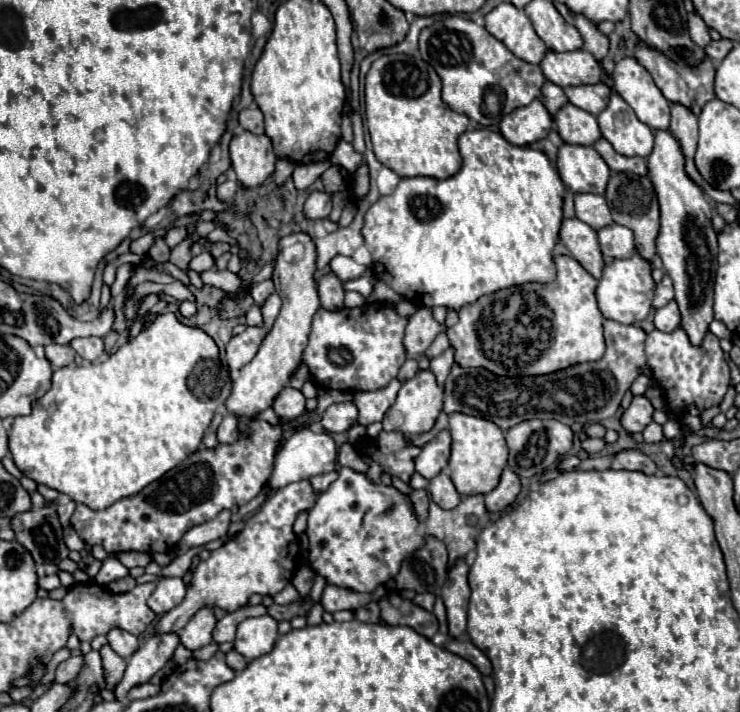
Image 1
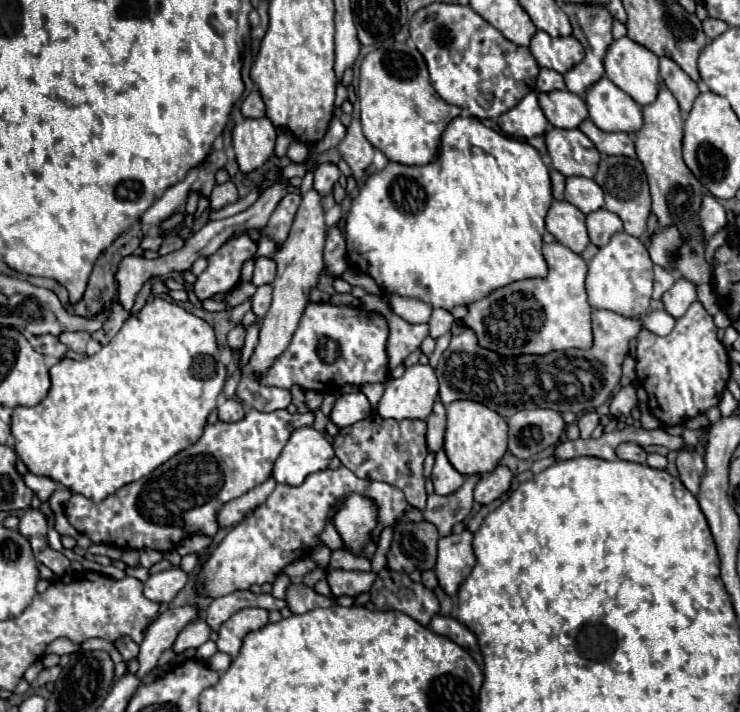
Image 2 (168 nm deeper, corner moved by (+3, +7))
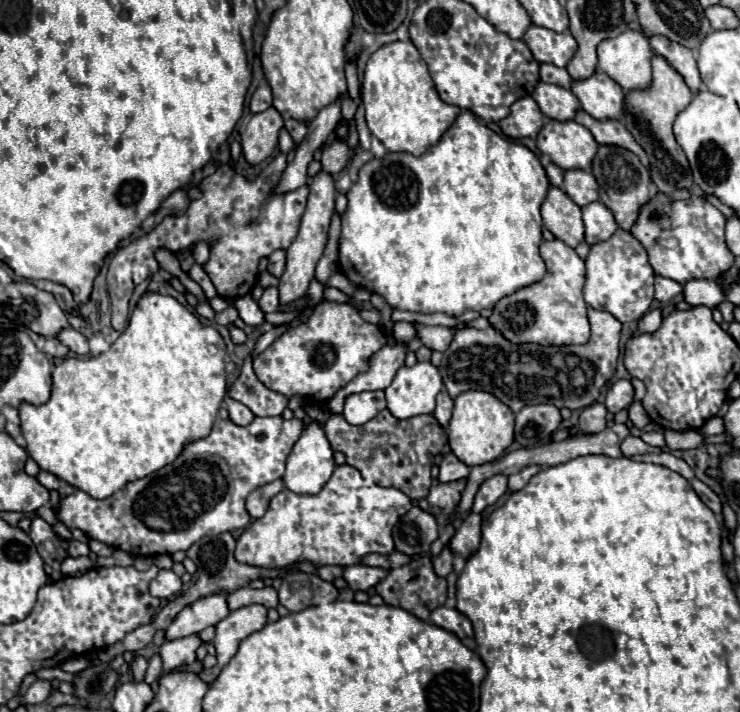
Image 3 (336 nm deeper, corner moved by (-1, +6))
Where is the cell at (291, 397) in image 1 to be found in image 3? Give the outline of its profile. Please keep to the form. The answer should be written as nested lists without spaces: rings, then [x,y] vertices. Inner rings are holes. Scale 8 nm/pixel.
[[[248,356],[238,380],[228,390],[228,398],[246,404],[256,416],[280,416],[288,404],[288,398],[266,388],[252,370],[252,358]]]

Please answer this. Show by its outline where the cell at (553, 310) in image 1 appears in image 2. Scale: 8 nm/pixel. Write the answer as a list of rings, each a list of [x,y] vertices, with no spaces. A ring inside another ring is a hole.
[[[560,243],[544,245],[542,253],[550,269],[548,277],[514,281],[468,305],[462,323],[476,333],[480,347],[504,357],[592,347],[592,307],[584,287],[588,275],[586,261]]]

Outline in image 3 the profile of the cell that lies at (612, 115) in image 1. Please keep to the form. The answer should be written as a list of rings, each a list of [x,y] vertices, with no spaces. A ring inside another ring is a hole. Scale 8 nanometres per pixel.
[[[596,70],[584,80],[574,80],[570,90],[580,100],[582,110],[592,114],[594,118],[604,120],[622,116],[624,92],[606,72]]]

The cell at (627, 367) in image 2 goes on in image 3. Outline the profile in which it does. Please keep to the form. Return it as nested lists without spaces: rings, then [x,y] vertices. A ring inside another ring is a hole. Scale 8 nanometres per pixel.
[[[656,308],[656,310],[650,310],[644,314],[644,318],[638,320],[638,328],[634,334],[644,334],[644,332],[654,332],[662,322],[662,310]]]

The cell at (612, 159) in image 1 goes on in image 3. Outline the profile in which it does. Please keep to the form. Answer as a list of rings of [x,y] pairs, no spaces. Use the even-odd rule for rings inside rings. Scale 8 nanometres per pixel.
[[[578,110],[574,120],[578,124],[584,124],[594,140],[598,144],[616,144],[616,146],[622,146],[622,148],[628,148],[630,152],[634,152],[636,156],[640,156],[640,162],[648,168],[648,158],[646,158],[646,152],[642,150],[642,146],[632,138],[632,134],[624,128],[624,124],[620,120],[596,120],[592,116],[588,116],[588,112],[584,110]]]

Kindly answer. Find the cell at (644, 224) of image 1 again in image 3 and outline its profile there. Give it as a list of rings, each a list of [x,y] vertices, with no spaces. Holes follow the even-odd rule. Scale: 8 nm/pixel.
[[[598,146],[598,152],[592,160],[592,174],[600,186],[600,202],[606,208],[610,208],[610,212],[614,214],[614,218],[622,230],[630,230],[638,218],[640,206],[644,206],[650,198],[650,190],[648,190],[650,174],[648,174],[648,170],[640,164],[638,156],[626,148]]]

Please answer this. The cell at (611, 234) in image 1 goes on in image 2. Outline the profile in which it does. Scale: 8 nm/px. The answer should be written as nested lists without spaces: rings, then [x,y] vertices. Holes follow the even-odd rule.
[[[598,209],[594,213],[588,213],[586,215],[586,227],[588,227],[590,241],[598,247],[608,245],[608,239],[612,239],[612,235],[616,231],[624,229],[624,225],[620,223],[620,217],[606,211],[606,209]]]

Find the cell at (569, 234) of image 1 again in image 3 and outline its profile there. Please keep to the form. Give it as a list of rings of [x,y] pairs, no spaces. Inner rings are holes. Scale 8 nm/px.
[[[550,186],[540,206],[544,226],[570,248],[576,248],[584,240],[584,222],[580,206],[576,206],[568,194],[556,186]]]

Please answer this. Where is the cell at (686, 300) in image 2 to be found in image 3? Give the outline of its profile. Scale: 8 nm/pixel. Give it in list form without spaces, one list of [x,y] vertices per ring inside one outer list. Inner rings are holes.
[[[690,280],[684,294],[686,302],[692,306],[714,308],[724,300],[724,292],[716,280]]]

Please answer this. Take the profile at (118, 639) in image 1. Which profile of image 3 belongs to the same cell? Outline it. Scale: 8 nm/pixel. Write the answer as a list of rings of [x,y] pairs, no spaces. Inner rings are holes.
[[[136,656],[130,664],[130,670],[134,674],[134,680],[136,682],[142,682],[144,680],[144,674],[146,674],[146,668],[148,668],[148,662],[142,658],[142,656]]]

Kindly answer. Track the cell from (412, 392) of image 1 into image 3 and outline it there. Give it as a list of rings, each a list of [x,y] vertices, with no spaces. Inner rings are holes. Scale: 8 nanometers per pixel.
[[[418,362],[412,368],[402,366],[386,388],[388,410],[400,420],[432,414],[440,390],[442,376],[432,362]]]

